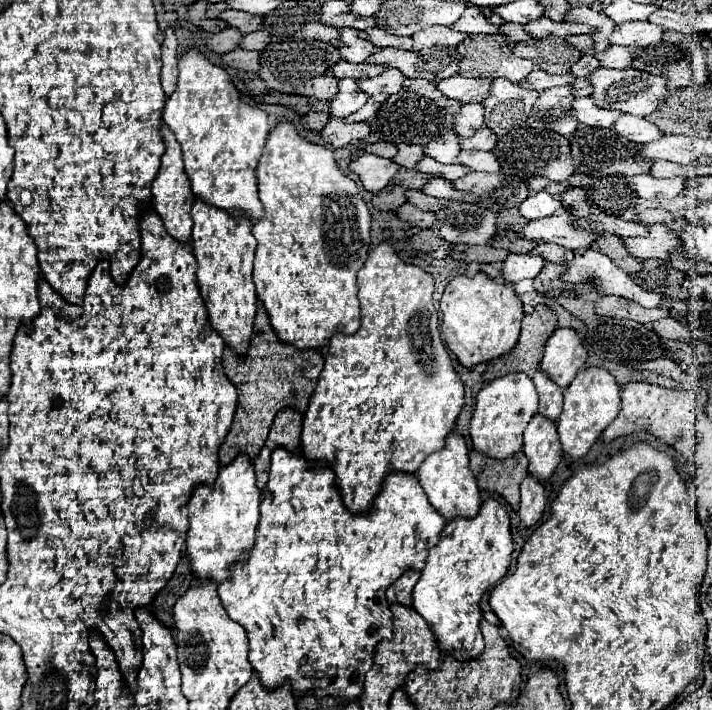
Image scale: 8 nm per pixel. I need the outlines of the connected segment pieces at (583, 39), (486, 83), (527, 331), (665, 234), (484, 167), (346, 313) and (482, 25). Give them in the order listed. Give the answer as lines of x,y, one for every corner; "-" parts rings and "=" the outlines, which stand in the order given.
575,35
575,37
569,37
567,39
571,45
575,45
577,49
583,49
583,53
587,53
587,55
591,55
591,51
595,51
593,49
593,39
591,39
591,35
=
455,75
439,81
439,89
449,99
455,99
461,103
473,103
473,101
487,99
491,91
491,83
493,83
491,79
471,79
465,75
=
537,305
531,315
521,321
521,335
515,349
499,359
491,359
483,373
485,381
493,381
513,371
525,371
529,377
539,369
545,341
557,329
557,313
547,305
=
651,225
647,237
635,237
627,239
625,247
627,251
637,259
669,259
669,255
681,245
679,235
673,233
667,225
=
477,149
461,151
457,163
467,165
471,171
487,171
487,173
501,171
501,163
493,151
477,151
=
289,119
279,121
269,131
257,165
257,181
265,215
253,225
253,235
257,239
253,283
277,337
297,349
319,349
329,343
335,331
341,330
347,335
355,333
361,321
357,271
363,267
371,243
371,213
365,199
359,195
357,183
341,171
329,147
301,137
=
471,5
463,13
463,17
457,23
453,23
453,29
469,33
469,35
473,35
473,33
501,33
497,25
493,25
493,23
487,21
483,9
475,7
475,5

